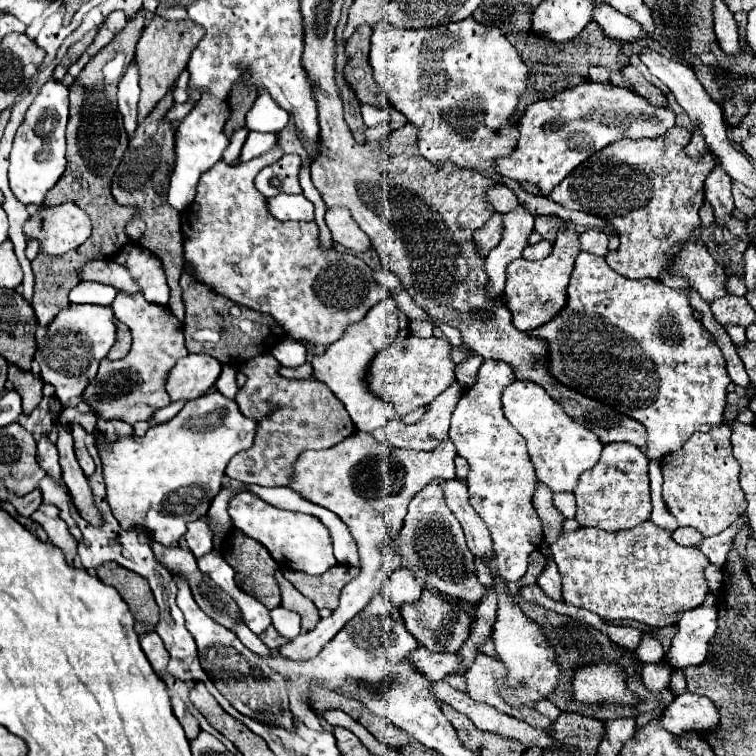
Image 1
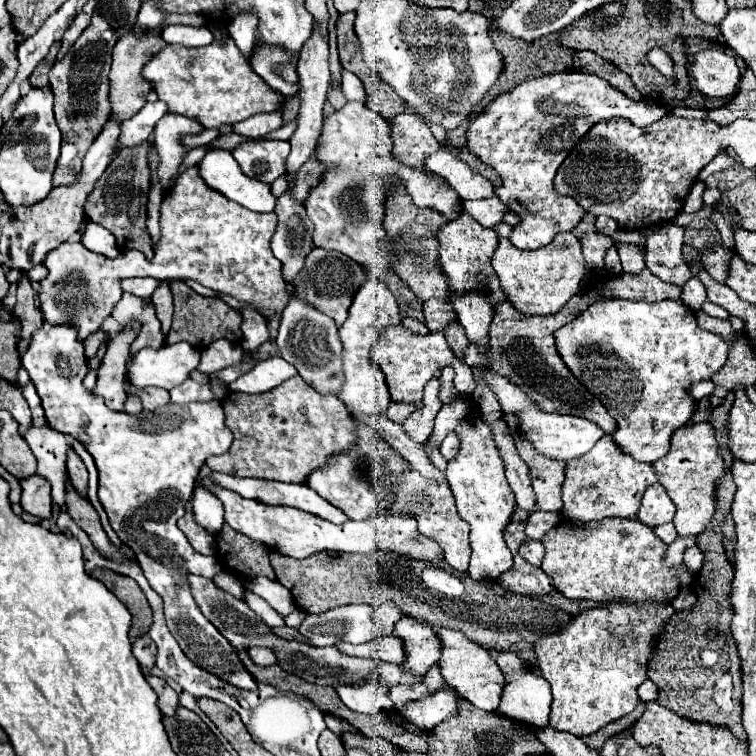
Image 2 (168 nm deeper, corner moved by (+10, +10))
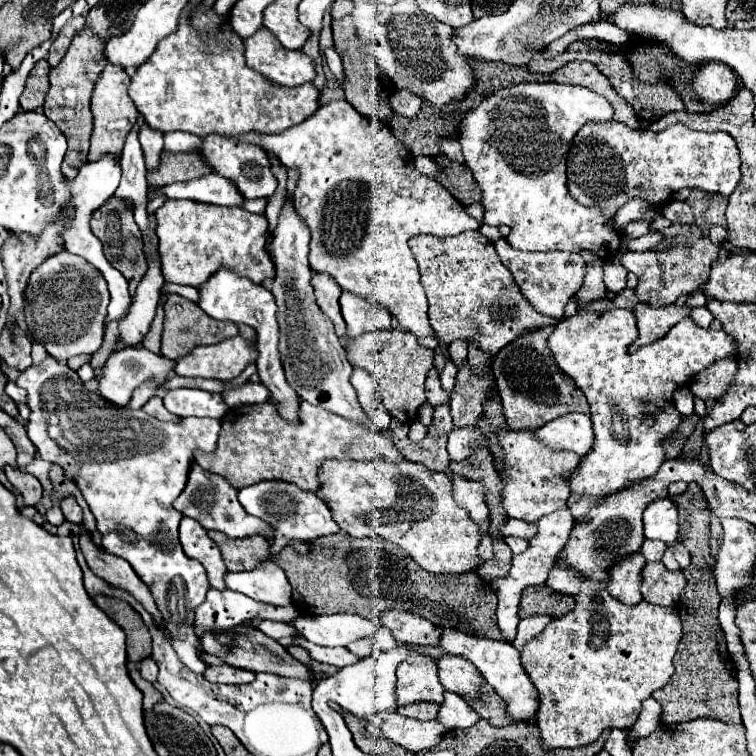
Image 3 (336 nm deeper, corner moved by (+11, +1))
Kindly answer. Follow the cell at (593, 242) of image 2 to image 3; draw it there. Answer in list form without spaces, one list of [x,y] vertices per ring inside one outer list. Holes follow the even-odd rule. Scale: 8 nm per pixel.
[[[594,261],[594,263],[588,263],[588,273],[584,277],[584,285],[580,289],[580,293],[576,293],[578,297],[578,303],[588,303],[588,301],[594,301],[594,299],[600,299],[600,297],[606,297],[606,285],[602,281],[602,273],[604,273],[604,261]]]

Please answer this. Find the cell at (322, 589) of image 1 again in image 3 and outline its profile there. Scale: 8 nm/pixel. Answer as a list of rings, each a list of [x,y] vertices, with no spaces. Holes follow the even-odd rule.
[[[340,533],[328,535],[322,539],[316,539],[314,545],[320,545],[316,553],[310,555],[298,555],[292,553],[292,549],[284,547],[280,553],[276,553],[272,559],[274,563],[284,569],[290,585],[292,585],[292,605],[300,615],[328,615],[328,613],[356,613],[366,619],[380,619],[380,615],[388,609],[402,609],[416,613],[430,623],[442,627],[442,629],[456,629],[462,633],[472,633],[480,637],[490,637],[490,639],[502,639],[496,623],[496,593],[488,587],[484,579],[480,579],[474,571],[464,573],[464,575],[454,575],[448,581],[442,581],[438,575],[426,573],[422,567],[416,565],[406,565],[406,553],[384,539],[372,537],[372,539],[352,539],[344,537]],[[350,541],[364,541],[364,559],[360,559],[360,549],[352,547]]]

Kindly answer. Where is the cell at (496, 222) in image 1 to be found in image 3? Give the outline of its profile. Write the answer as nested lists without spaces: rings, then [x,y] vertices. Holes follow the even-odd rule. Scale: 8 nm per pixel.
[[[464,231],[454,237],[436,237],[436,235],[416,235],[410,239],[410,249],[418,261],[422,285],[428,295],[428,319],[438,337],[438,341],[450,345],[456,339],[474,339],[480,343],[480,349],[496,355],[508,341],[514,341],[524,333],[524,329],[536,329],[546,323],[556,323],[532,309],[528,301],[518,293],[510,271],[498,261],[492,241],[488,241],[480,231]]]

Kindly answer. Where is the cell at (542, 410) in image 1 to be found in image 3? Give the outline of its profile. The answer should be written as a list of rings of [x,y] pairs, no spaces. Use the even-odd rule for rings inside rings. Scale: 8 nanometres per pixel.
[[[570,413],[548,421],[534,431],[536,439],[554,451],[572,451],[578,457],[584,457],[592,451],[594,429],[588,415]]]

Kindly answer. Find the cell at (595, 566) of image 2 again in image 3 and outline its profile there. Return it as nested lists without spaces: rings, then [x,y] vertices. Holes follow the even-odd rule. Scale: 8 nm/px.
[[[632,553],[628,557],[622,557],[616,561],[616,565],[608,567],[608,581],[606,589],[612,597],[626,605],[636,605],[642,601],[642,569],[646,565],[646,559],[642,553]]]

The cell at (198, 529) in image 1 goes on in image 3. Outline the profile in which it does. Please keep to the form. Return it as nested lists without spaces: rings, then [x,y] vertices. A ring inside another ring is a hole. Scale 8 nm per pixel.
[[[184,517],[180,523],[180,543],[188,557],[198,559],[204,565],[204,569],[208,571],[210,585],[214,589],[226,589],[224,561],[220,557],[220,551],[214,545],[214,541],[208,537],[208,531],[204,531],[204,527],[200,523],[196,523],[194,519]]]

